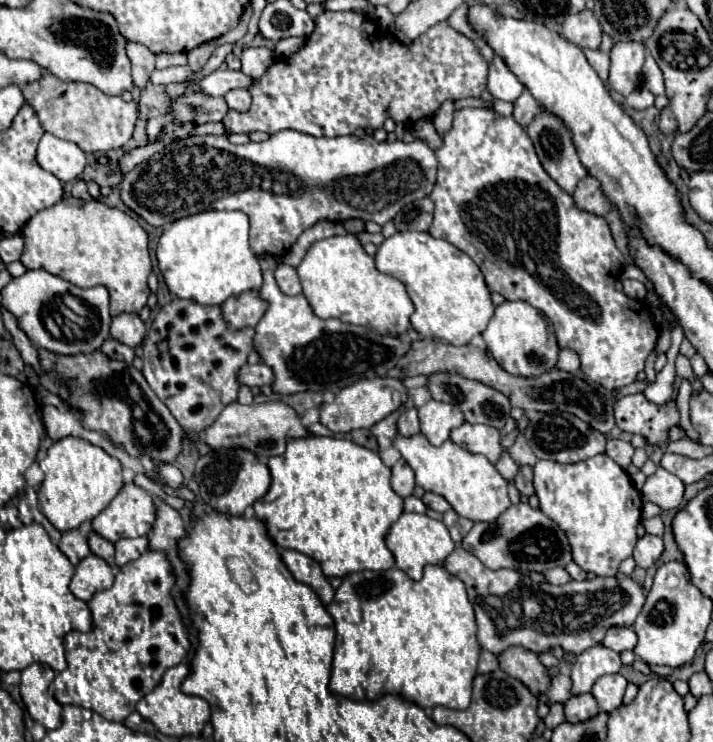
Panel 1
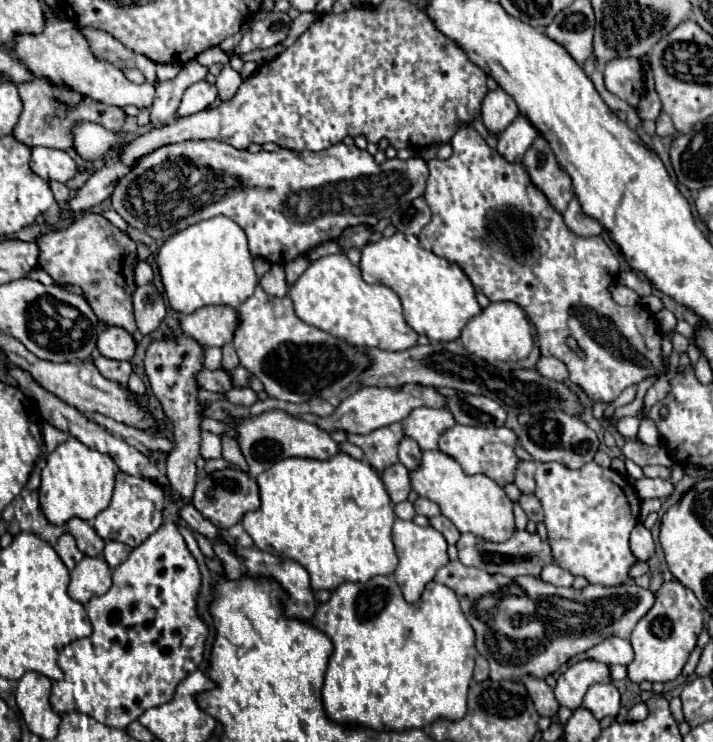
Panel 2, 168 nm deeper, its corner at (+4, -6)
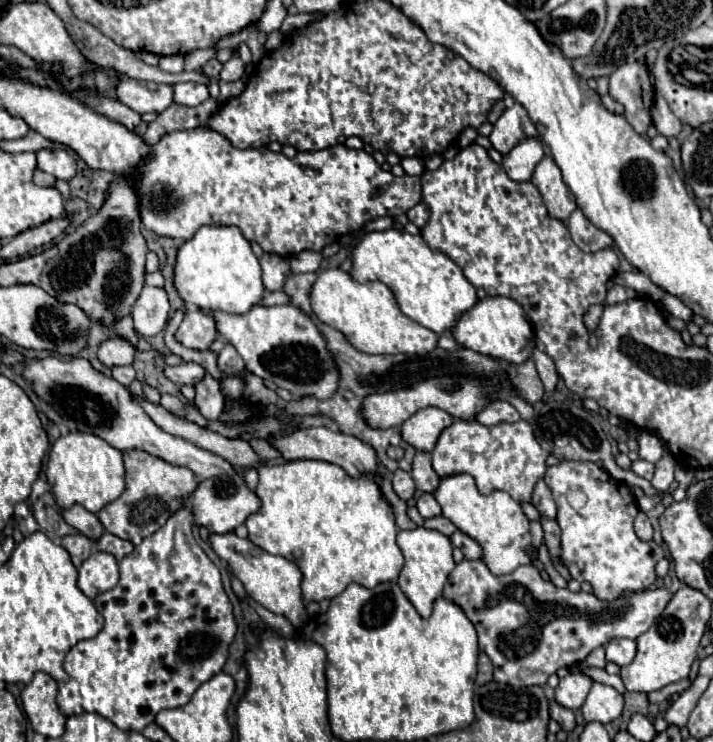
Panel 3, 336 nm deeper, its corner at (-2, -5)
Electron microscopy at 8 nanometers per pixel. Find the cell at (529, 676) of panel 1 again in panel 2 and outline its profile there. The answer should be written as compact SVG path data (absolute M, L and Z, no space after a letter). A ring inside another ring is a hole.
M524 676L520 682L526 686L528 694L532 696L534 706L536 706L536 710L538 710L540 716L550 716L550 718L554 718L554 716L558 714L560 704L558 704L558 700L556 700L552 688L550 688L544 680L536 680L536 678L532 678L532 676Z

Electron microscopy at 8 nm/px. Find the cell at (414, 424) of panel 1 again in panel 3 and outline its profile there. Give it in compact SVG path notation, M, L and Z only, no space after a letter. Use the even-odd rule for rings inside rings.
M416 451L414 463L412 463L412 479L414 479L416 487L418 487L420 491L426 491L426 493L432 493L434 487L438 487L438 479L440 479L440 477L436 475L428 453Z

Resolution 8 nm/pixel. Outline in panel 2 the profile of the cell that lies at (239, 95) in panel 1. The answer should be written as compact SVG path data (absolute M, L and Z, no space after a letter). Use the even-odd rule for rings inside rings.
M226 60L226 62L224 62L222 72L220 72L218 80L216 80L218 96L220 96L222 100L230 100L230 98L236 94L236 90L240 88L240 84L242 84L240 74L238 74L238 72L236 72L236 70L230 66L230 62Z

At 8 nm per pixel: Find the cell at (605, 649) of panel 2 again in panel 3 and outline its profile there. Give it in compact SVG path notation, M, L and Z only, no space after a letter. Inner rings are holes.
M612 639L606 643L606 659L624 667L628 663L632 663L632 659L636 657L636 643L632 639Z

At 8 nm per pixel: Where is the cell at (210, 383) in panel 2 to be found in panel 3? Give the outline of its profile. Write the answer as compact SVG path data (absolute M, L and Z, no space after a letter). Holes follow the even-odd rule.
M182 363L176 367L166 367L164 375L178 385L196 385L204 379L206 371L198 363Z

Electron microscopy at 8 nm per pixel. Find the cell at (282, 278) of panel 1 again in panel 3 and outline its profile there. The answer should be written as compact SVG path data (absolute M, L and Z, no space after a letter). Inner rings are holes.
M264 253L260 259L260 267L262 267L262 283L266 291L278 291L284 287L286 277L290 275L288 259L282 259L280 255Z

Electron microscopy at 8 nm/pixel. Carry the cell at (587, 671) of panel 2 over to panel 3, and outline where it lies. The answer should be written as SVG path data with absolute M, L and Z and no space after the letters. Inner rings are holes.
M570 673L566 677L560 679L558 687L556 687L556 703L560 703L562 707L568 709L580 709L586 695L590 693L592 687L592 679L586 673Z

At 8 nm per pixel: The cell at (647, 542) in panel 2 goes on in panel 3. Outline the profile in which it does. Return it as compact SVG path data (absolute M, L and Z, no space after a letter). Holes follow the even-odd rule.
M642 511L638 513L638 517L634 519L634 531L636 531L638 539L642 539L642 541L652 541L652 525L650 525L646 513L642 513Z

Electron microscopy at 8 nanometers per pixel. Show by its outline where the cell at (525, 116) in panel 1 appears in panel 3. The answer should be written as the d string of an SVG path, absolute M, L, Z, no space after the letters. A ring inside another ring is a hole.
M524 137L510 153L504 155L502 167L514 181L528 181L536 163L544 157L544 147L536 137Z

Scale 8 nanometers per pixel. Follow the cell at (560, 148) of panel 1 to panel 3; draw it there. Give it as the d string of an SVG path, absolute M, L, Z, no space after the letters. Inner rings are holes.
M546 155L532 173L532 183L538 187L544 205L548 209L548 215L560 221L566 221L570 213L578 207L574 201L574 195L562 181L562 173L554 159Z

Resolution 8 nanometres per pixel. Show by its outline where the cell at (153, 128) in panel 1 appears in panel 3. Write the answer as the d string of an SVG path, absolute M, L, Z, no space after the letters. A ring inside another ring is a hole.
M178 83L174 85L174 101L194 107L200 105L202 101L206 101L208 95L208 87L204 83Z

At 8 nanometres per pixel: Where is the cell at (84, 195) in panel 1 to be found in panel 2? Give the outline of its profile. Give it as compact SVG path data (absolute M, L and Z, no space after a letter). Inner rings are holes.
M50 180L48 184L50 184L50 188L52 188L52 192L54 192L54 196L56 196L56 202L58 202L58 204L68 202L68 188L66 188L66 184L56 182L56 180Z

